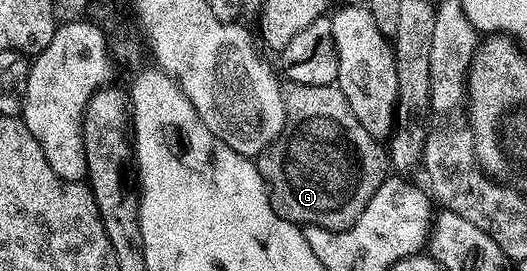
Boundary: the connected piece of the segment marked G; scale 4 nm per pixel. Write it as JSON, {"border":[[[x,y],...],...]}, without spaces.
{"border":[[[289,83],[285,93],[285,130],[270,147],[261,150],[255,162],[269,189],[269,200],[279,217],[298,225],[322,227],[328,231],[345,231],[367,209],[367,201],[375,197],[379,185],[390,178],[389,152],[379,144],[378,136],[367,133],[359,125],[359,117],[351,113],[347,97],[336,85],[303,85]]]}

